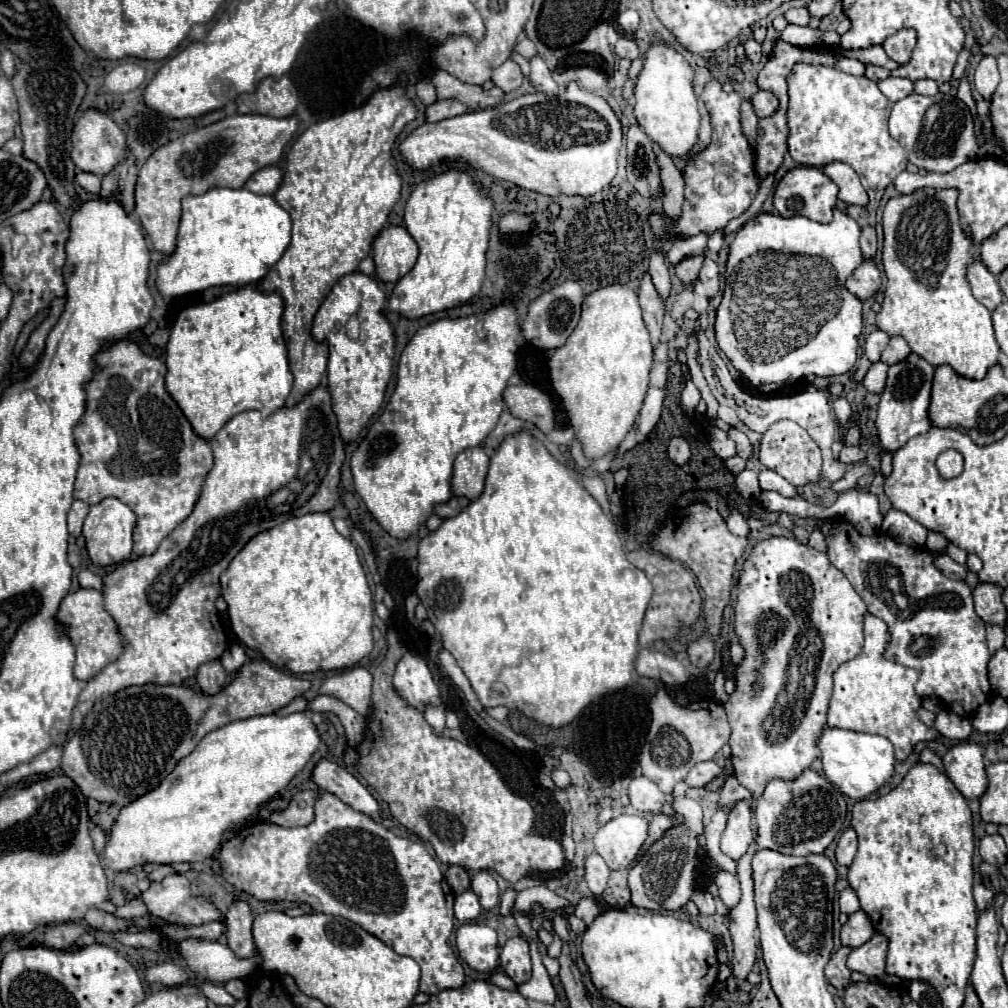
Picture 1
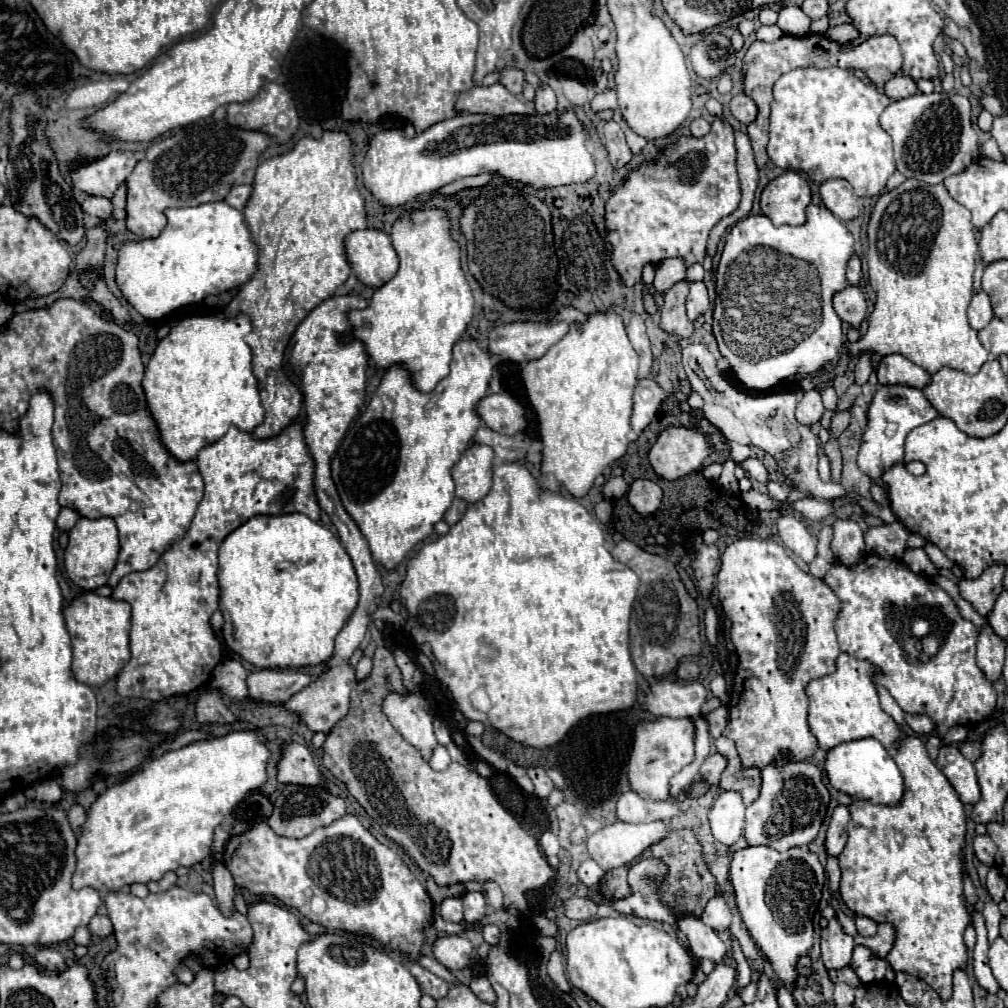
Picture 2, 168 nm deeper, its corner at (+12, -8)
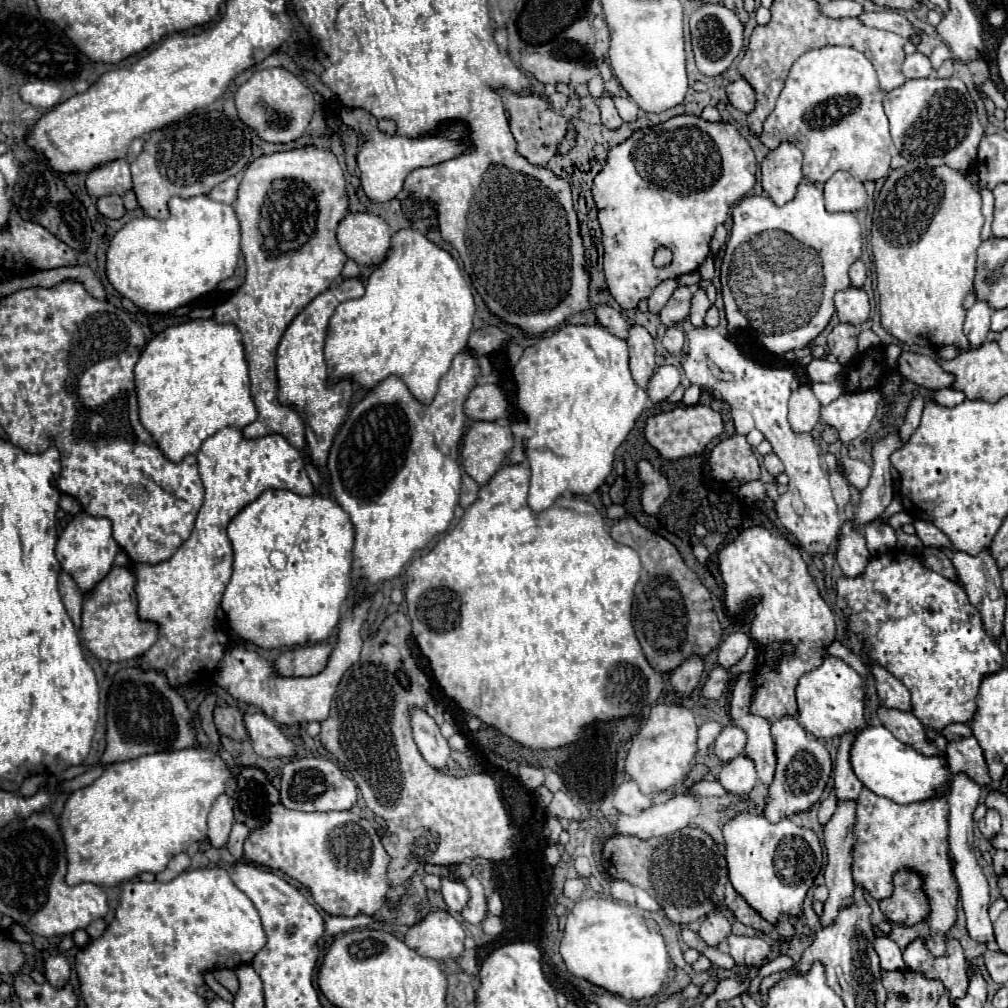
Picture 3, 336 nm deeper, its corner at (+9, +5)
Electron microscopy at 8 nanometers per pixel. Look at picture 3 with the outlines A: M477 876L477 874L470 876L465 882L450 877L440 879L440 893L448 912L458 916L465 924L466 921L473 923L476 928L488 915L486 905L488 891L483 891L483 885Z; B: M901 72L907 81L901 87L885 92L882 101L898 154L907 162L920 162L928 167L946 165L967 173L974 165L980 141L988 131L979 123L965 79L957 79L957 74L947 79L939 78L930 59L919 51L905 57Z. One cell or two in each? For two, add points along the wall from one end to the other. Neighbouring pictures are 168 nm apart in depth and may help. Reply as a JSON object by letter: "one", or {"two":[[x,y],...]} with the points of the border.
{"A":{"two":[[464,882],[463,884],[468,890],[468,900],[458,916]]},"B":{"two":[[935,74],[921,77],[907,80]]}}

